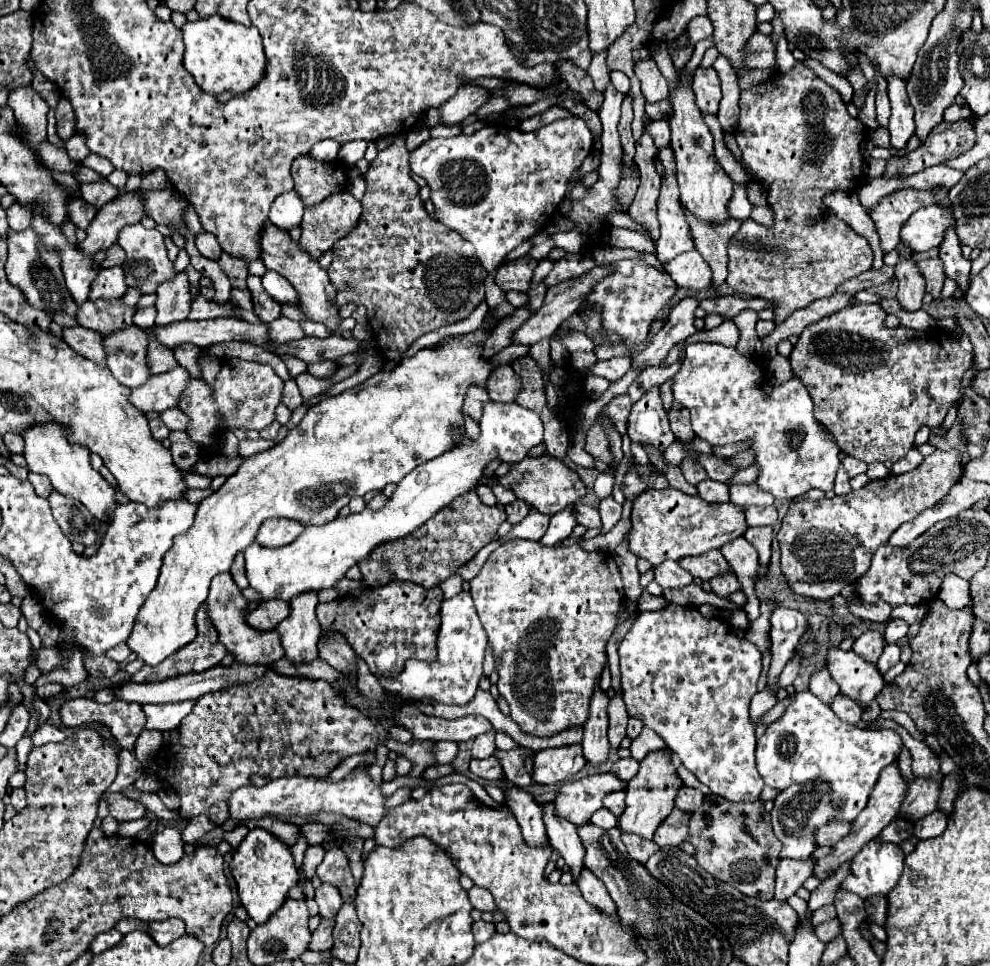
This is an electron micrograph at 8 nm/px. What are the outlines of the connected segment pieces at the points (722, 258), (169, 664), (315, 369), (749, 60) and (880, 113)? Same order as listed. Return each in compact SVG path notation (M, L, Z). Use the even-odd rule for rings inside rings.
M687 213L687 221L691 225L691 235L695 241L695 249L701 253L701 257L707 261L707 265L713 271L713 285L725 283L727 277L727 243L731 235L737 233L741 221L729 219L723 225L707 225L695 219L691 213Z
M203 603L197 611L197 639L181 647L181 651L169 655L165 663L159 663L157 667L143 667L131 677L131 681L149 683L149 681L165 681L173 675L201 673L209 667L215 667L225 655L227 649L225 645L219 643L217 629L207 615L207 603Z
M319 361L307 367L307 373L315 375L315 377L331 377L337 371L337 363L335 361Z
M759 23L759 33L753 33L743 47L743 63L749 69L775 67L775 47L771 43L771 23ZM763 33L763 35L761 35Z
M875 65L875 79L877 79L877 97L875 97L875 105L877 105L877 123L881 127L887 127L889 121L889 99L887 99L887 83L885 77L879 73L879 67Z

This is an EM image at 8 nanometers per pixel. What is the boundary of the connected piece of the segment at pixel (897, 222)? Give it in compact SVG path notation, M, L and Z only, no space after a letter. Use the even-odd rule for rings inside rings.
M899 189L899 191L893 191L893 193L881 197L881 201L873 209L869 209L869 215L875 221L875 229L877 229L883 253L889 253L897 247L901 225L919 207L927 207L933 203L943 203L943 205L947 203L949 205L947 191L943 189L937 195L933 195L931 191Z

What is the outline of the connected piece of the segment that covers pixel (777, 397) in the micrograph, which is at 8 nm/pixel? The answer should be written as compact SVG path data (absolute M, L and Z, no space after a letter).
M691 343L685 347L685 361L677 375L673 375L673 399L689 409L691 427L697 437L707 441L709 445L729 445L751 441L751 451L755 453L755 465L759 467L759 475L755 485L761 491L771 493L775 499L797 499L809 489L831 491L835 473L841 465L841 449L837 441L825 427L817 423L813 417L813 401L805 385L799 377L791 377L783 385L773 385L767 391L763 385L767 375L761 367L759 359L747 359L733 347L717 345L717 343Z

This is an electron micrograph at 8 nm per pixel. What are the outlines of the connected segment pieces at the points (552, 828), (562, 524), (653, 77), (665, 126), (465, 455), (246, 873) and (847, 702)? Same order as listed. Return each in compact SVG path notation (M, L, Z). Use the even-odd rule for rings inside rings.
M549 801L539 803L539 805L543 809L543 823L545 823L547 837L553 845L553 849L557 849L561 853L567 867L571 869L571 873L577 879L577 875L583 867L585 849L581 845L581 839L573 827L573 823L567 823L567 819L557 819L557 815L553 815L553 807L549 807Z
M565 507L565 511L559 511L557 515L551 517L549 529L547 529L547 533L543 535L543 539L539 543L545 545L545 547L553 547L555 543L567 539L575 527L577 527L575 507Z
M653 59L635 63L635 75L641 81L641 93L647 99L647 103L657 103L669 97L669 85Z
M649 121L649 127L647 127L645 131L653 137L653 141L655 141L655 145L657 145L659 149L669 145L669 135L671 135L671 131L669 131L669 123L667 123L667 121Z
M493 403L485 405L479 421L481 437L453 451L445 451L433 461L415 467L395 489L389 503L379 509L363 509L361 513L351 513L347 517L337 517L333 523L321 527L305 527L305 531L287 549L265 549L261 545L249 545L245 549L245 569L249 585L261 595L261 601L281 599L291 601L293 597L333 587L341 577L345 577L351 565L365 559L377 545L391 539L399 539L421 527L439 509L449 505L457 495L463 495L477 487L483 477L483 467L499 457L501 461L513 465L519 463L527 451L543 443L543 425L537 413L521 407L519 403Z
M259 827L249 831L241 845L235 849L229 869L237 883L241 905L257 925L263 925L283 905L287 891L299 881L289 847Z
M837 695L837 699L833 699L831 709L845 723L859 723L861 721L861 713L863 713L861 707L843 695Z

